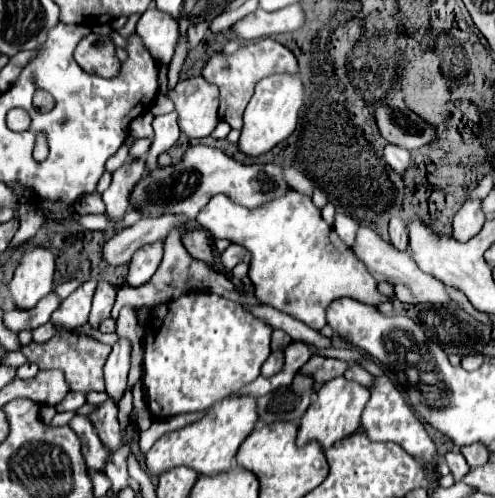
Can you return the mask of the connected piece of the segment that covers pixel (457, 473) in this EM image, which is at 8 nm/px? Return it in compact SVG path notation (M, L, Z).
M449 451L449 453L445 455L445 461L447 461L447 465L451 467L451 473L453 473L455 481L461 481L461 479L471 471L471 467L467 465L465 457L463 457L459 451Z

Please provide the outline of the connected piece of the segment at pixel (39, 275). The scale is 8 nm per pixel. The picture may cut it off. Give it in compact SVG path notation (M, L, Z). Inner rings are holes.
M35 247L25 251L9 285L15 307L31 309L47 297L53 291L53 273L55 261L47 249Z

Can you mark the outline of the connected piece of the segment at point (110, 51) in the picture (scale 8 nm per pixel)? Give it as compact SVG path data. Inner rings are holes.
M87 35L75 49L75 61L93 75L115 77L119 75L121 61L117 59L117 47L109 35Z

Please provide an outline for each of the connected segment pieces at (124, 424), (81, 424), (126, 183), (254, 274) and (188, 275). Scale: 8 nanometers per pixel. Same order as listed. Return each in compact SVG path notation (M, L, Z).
M127 389L123 399L119 401L119 423L121 423L121 431L123 431L123 443L127 443L127 427L129 427L129 413L131 413L133 405L131 405L131 391Z
M75 417L73 419L73 429L81 439L81 447L83 447L83 457L87 461L87 467L91 473L105 469L105 459L109 455L107 447L103 447L101 439L97 437L91 421L87 417Z
M141 159L139 161L127 161L121 169L117 169L113 173L111 187L103 193L105 213L107 213L115 231L121 229L119 221L123 219L123 215L131 207L131 203L129 203L131 189L135 187L135 183L139 183L143 173L145 173L145 163Z
M293 189L283 199L275 199L267 203L267 207L259 207L257 211L239 207L231 203L225 195L215 195L215 199L211 199L211 203L197 215L197 223L207 229L215 239L229 239L231 243L243 245L251 253L249 279L255 285L255 295L263 303L273 305L275 309L303 321L311 329L323 329L327 325L325 311L339 297L353 297L367 305L379 305L383 301L389 301L389 297L379 293L377 281L369 275L367 267L339 239L335 229L323 221L321 209L315 207L309 197Z
M179 229L171 231L169 237L165 239L165 255L163 255L163 261L157 269L157 273L153 275L153 279L149 283L145 283L143 287L121 287L117 291L117 299L115 299L115 305L111 311L111 318L115 321L119 316L119 309L123 305L131 305L131 307L137 307L137 305L147 305L147 307L155 307L159 303L167 303L171 299L177 299L181 297L183 293L187 291L193 291L193 289L209 289L221 297L229 297L229 299L235 299L239 301L241 299L241 293L235 289L235 285L225 277L225 273L221 271L211 271L209 267L205 267L201 261L195 261L189 257L189 253L185 251L183 243L181 243L181 233Z

